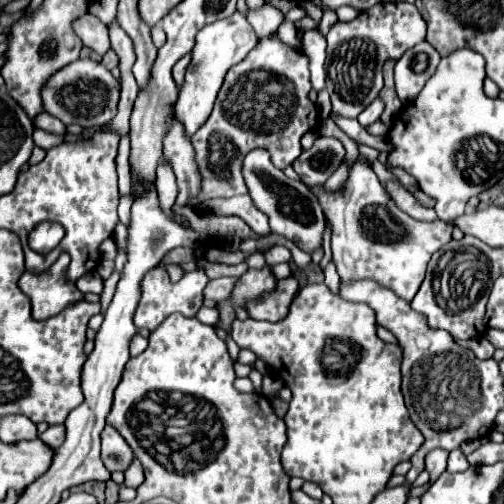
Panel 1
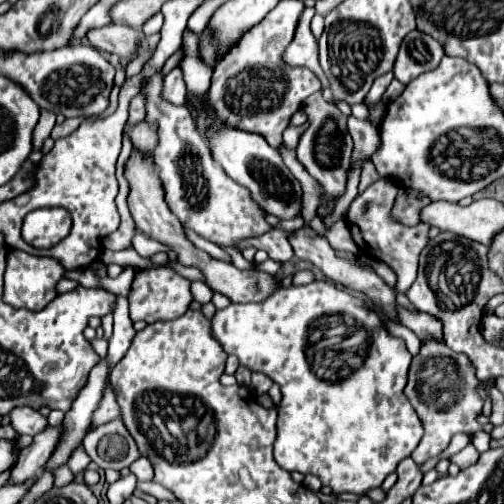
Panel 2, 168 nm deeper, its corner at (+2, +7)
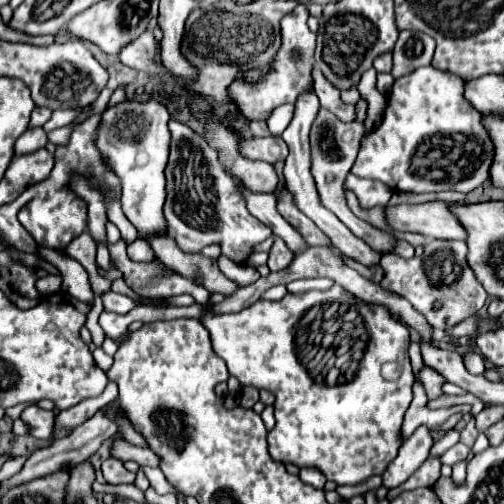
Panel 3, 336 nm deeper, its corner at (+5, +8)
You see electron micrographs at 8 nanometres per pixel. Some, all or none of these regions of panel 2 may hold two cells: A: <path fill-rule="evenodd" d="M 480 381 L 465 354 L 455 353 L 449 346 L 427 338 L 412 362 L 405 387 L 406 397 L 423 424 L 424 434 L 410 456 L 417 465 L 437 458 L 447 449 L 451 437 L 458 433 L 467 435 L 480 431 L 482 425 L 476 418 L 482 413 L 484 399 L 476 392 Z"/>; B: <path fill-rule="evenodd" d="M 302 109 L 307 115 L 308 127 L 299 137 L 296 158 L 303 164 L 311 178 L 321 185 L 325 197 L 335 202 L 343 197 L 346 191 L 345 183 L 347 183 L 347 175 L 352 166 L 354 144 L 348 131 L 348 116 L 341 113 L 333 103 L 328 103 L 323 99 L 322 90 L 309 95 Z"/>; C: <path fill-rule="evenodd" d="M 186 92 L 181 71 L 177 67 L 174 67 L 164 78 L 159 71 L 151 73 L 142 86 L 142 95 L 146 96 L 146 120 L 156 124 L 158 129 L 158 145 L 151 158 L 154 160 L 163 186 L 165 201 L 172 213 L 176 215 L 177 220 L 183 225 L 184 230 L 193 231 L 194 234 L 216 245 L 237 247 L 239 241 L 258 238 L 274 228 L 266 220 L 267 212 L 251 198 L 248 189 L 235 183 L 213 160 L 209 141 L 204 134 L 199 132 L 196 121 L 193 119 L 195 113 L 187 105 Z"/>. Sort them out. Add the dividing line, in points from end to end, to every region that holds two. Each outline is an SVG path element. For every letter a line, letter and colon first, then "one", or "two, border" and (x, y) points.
A: one
B: one
C: two, border (164, 78), (160, 95), (165, 100), (174, 104), (186, 104)

